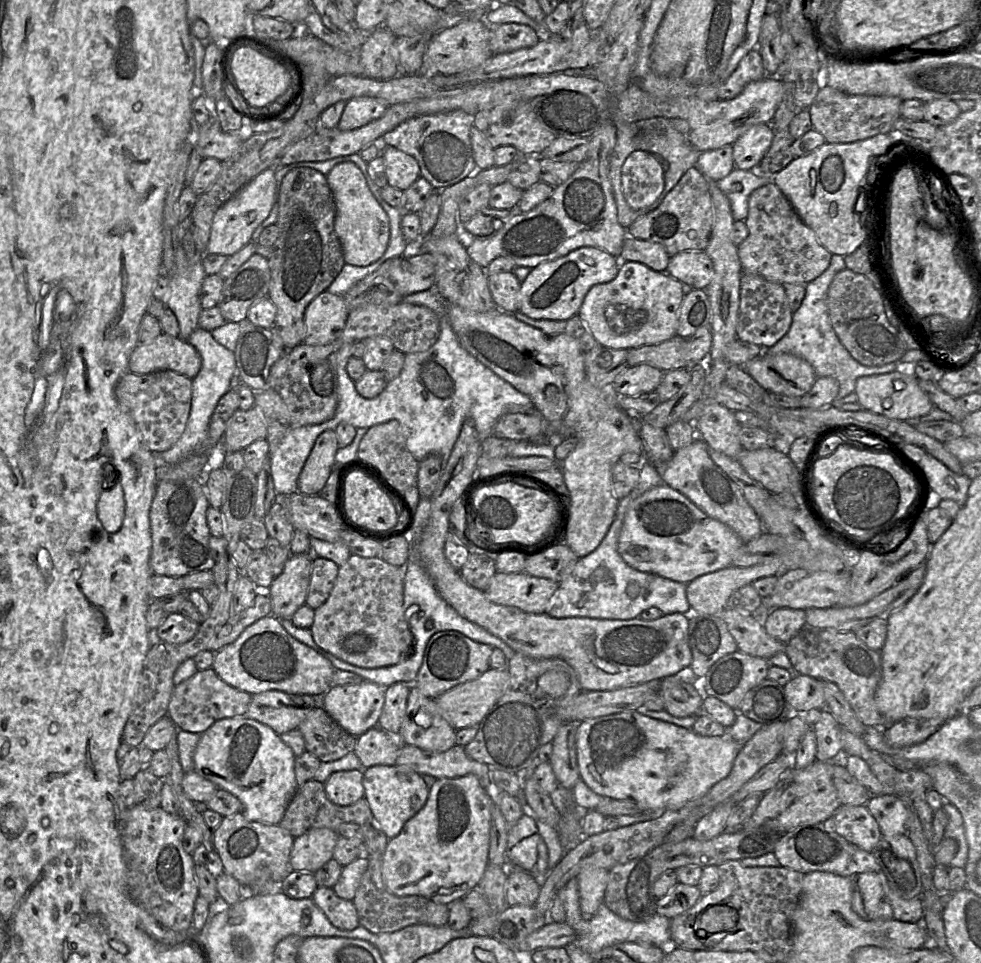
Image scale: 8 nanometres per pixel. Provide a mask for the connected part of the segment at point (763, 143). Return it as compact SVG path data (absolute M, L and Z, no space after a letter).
M770 123L756 124L743 133L733 144L733 159L736 168L756 170L774 139Z

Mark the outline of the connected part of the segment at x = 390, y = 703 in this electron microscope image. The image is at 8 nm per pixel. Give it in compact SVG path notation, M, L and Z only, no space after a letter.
M396 682L385 688L385 700L378 726L392 736L399 734L406 713L411 685Z

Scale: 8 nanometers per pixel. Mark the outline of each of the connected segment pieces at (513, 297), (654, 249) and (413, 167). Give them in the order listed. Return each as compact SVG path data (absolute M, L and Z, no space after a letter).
M513 271L488 274L488 285L499 309L511 314L519 312L521 282Z
M627 236L620 255L621 261L639 262L657 272L666 272L671 256L660 244Z
M384 146L381 157L389 186L405 191L421 177L419 164L413 156L393 146Z

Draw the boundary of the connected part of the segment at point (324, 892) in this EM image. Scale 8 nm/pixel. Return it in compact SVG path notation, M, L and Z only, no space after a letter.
M318 887L311 898L336 928L353 930L360 925L353 902L338 897L332 888Z

